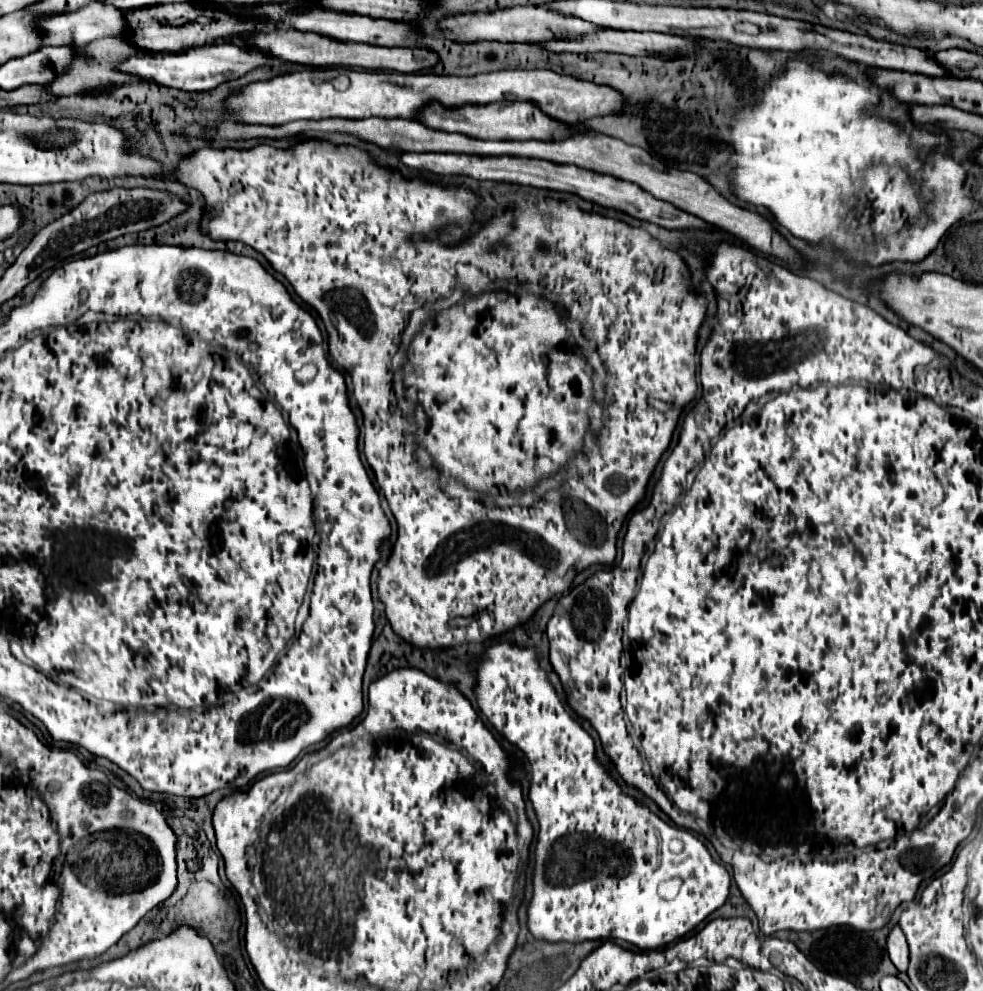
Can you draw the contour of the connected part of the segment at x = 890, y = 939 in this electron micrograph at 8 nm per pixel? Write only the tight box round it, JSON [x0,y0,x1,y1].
[887,926,909,972]

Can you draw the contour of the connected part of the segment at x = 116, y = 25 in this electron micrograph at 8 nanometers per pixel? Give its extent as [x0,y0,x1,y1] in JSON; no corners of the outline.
[41,2,127,46]

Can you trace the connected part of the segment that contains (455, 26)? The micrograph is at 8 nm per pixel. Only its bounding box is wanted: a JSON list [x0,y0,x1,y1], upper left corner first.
[441,6,601,42]

